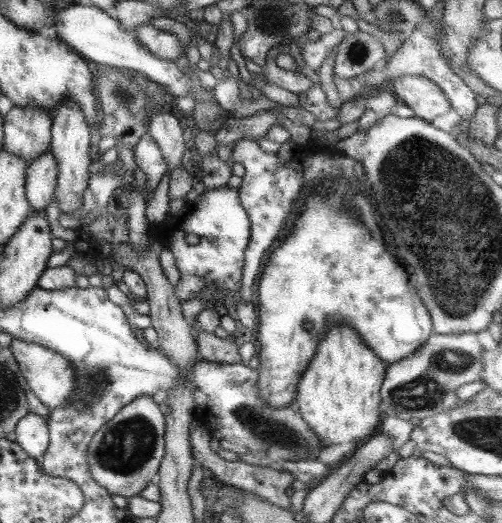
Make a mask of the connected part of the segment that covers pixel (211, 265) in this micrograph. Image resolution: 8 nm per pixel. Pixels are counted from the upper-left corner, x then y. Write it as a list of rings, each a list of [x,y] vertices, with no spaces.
[[[237,188],[205,189],[190,204],[184,204],[180,212],[166,212],[162,221],[150,224],[147,235],[162,248],[169,247],[179,272],[178,282],[173,286],[174,296],[180,302],[199,296],[202,288],[212,288],[223,298],[239,290],[244,250],[250,238],[250,221],[239,204]]]

